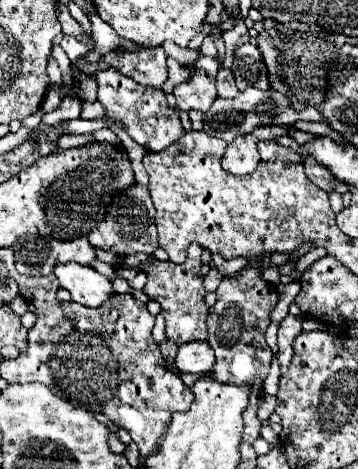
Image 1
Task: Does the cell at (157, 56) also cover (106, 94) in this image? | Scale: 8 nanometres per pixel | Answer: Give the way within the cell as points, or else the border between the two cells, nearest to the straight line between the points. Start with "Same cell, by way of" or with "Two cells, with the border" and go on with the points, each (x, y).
Two cells, with the border (94, 76), (97, 72), (112, 68), (119, 71), (122, 75), (132, 78), (133, 82), (139, 83), (144, 87), (160, 88)

